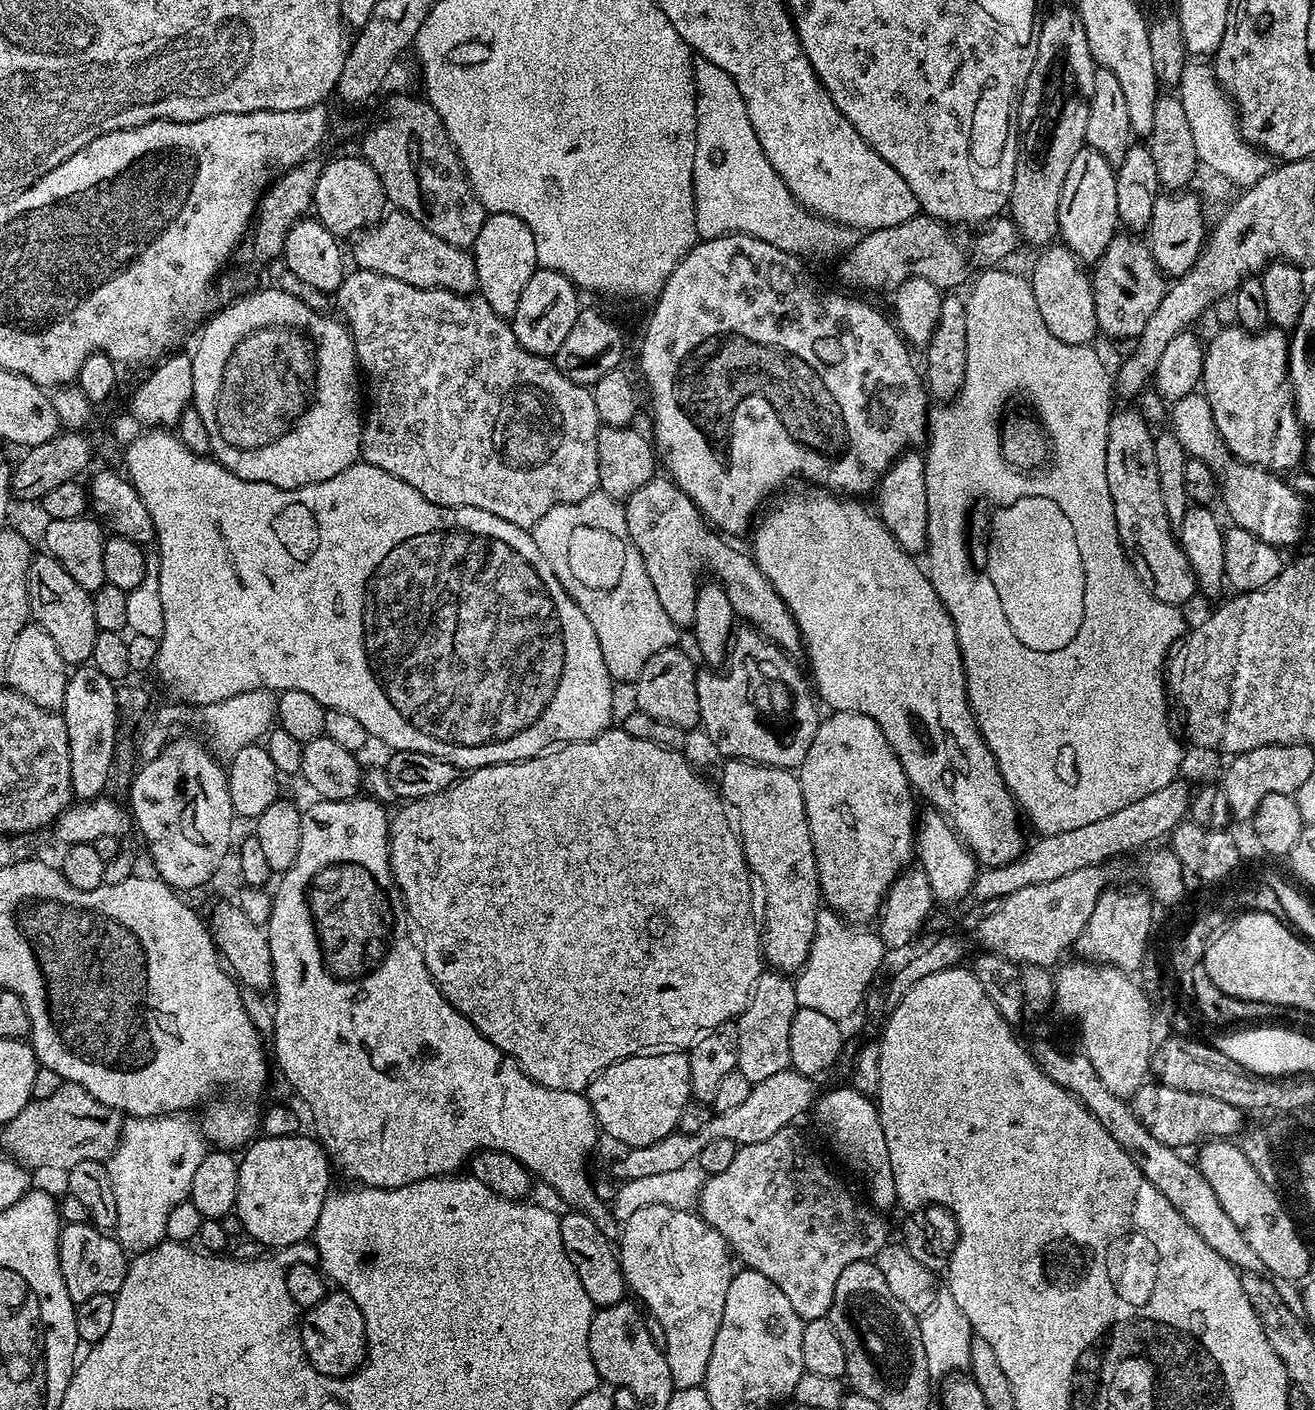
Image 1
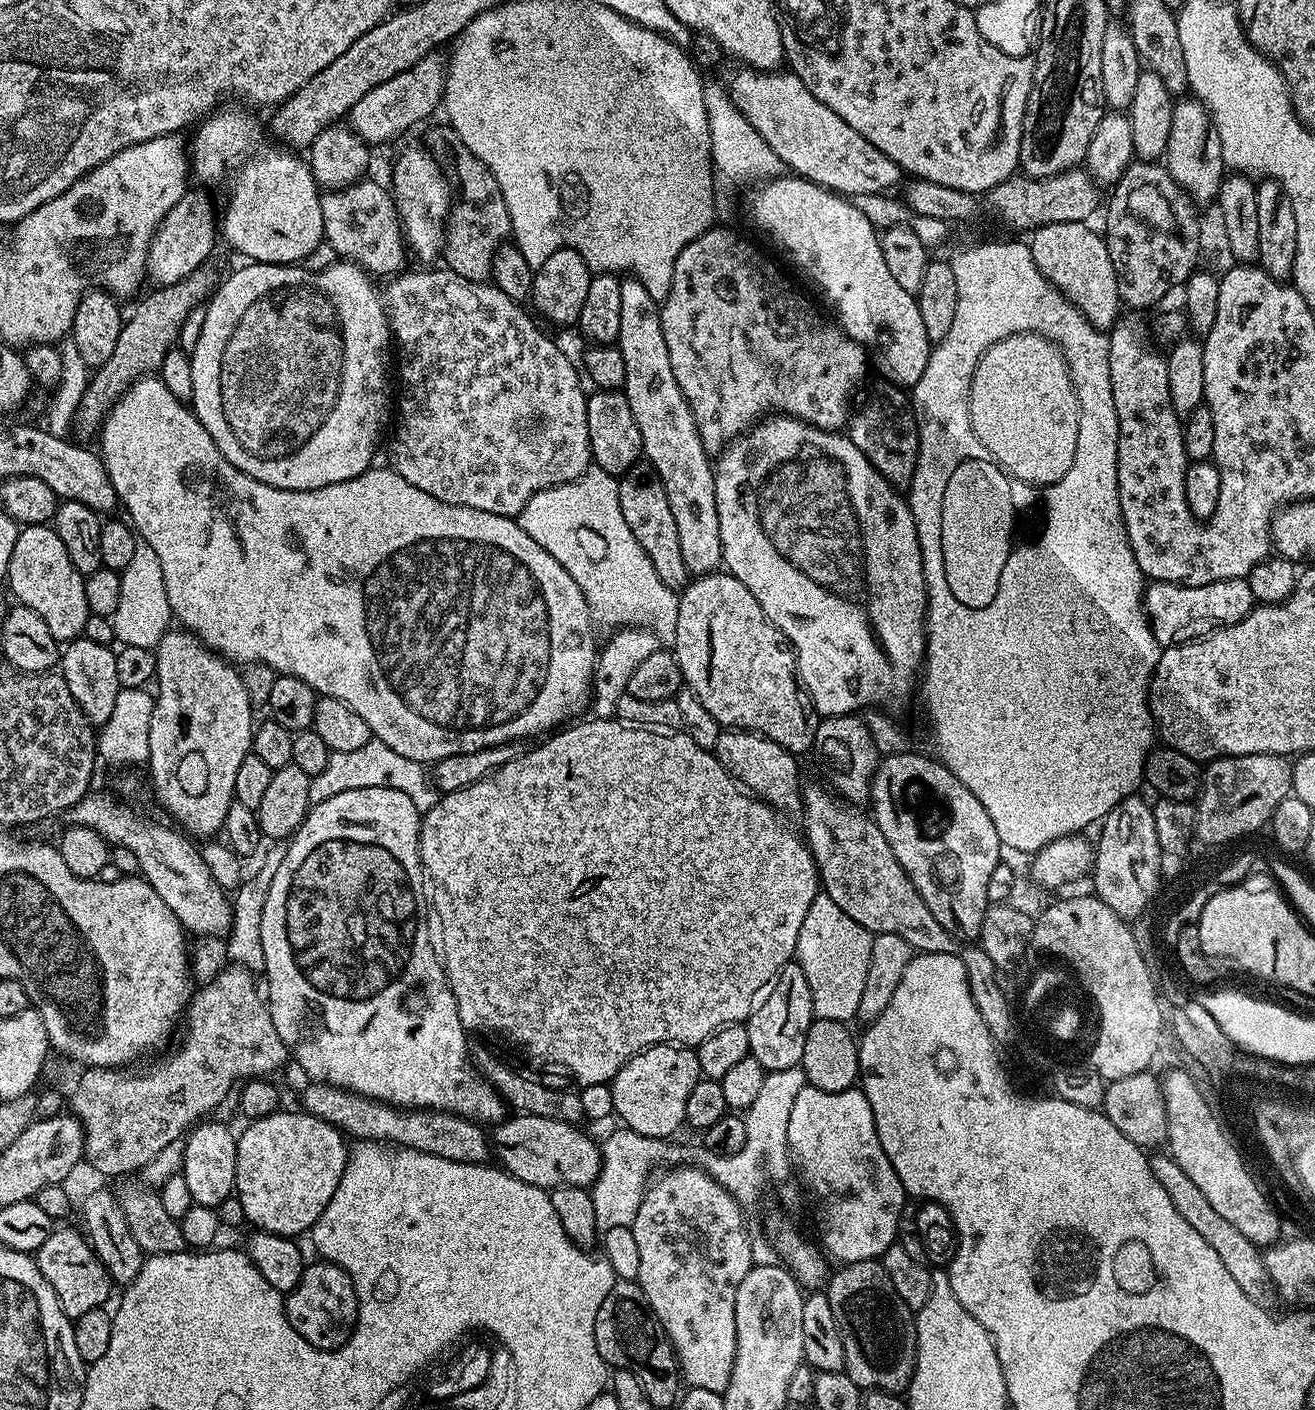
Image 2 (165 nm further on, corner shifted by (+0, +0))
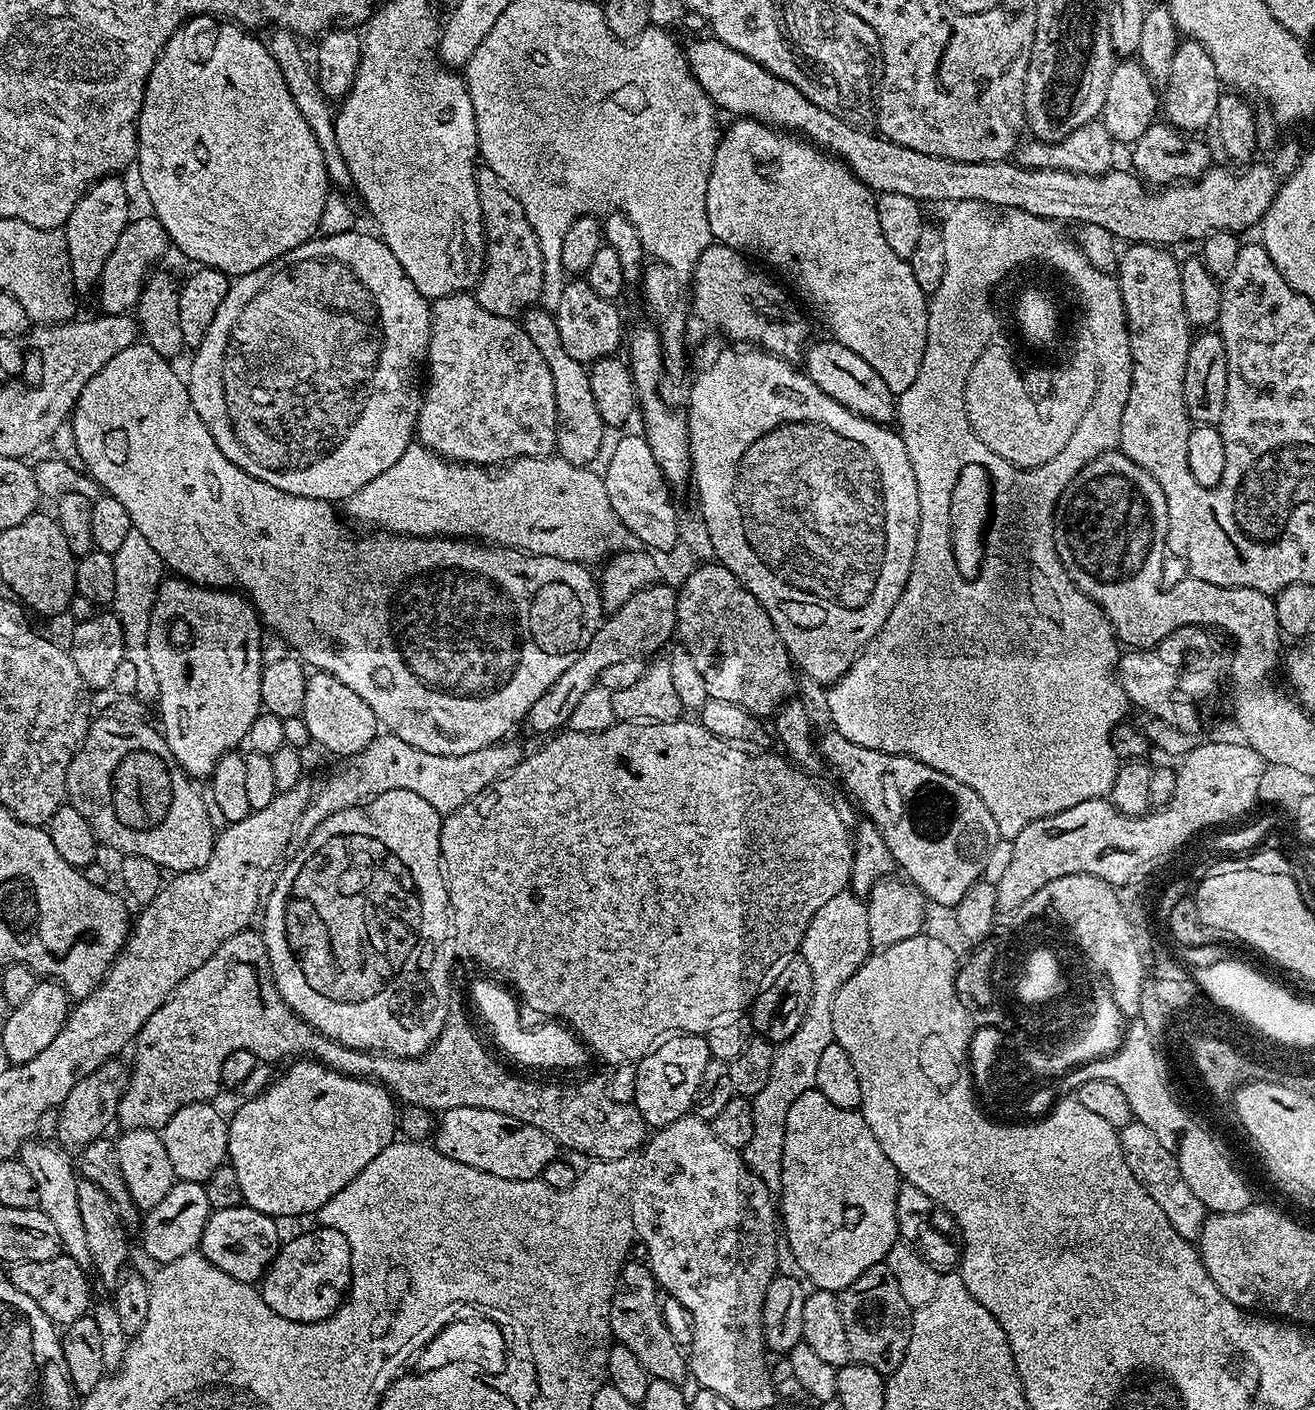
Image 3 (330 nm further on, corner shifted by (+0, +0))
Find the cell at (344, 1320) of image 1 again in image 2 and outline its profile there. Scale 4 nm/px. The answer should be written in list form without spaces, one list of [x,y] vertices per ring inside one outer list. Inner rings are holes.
[[[327,1262],[309,1263],[302,1278],[294,1290],[287,1293],[282,1304],[283,1315],[288,1317],[288,1324],[294,1326],[298,1334],[314,1348],[321,1348],[331,1353],[342,1348],[352,1336],[356,1325],[358,1302],[357,1285],[352,1284],[348,1274],[340,1266]]]

